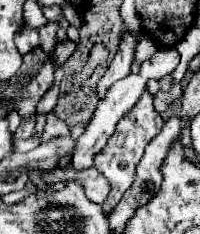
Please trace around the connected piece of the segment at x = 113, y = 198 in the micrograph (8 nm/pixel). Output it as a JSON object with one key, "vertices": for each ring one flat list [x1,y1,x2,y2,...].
{"vertices":[[144,91,142,99,136,103,136,107,134,107,128,115,124,115,124,117,120,119,120,123,116,125,116,131,114,131,112,137,108,139,106,147,104,147,100,153,96,153,94,167,96,167,96,169,108,179,108,183,110,183,108,199,106,199,104,205,102,205,104,213,110,213,110,211,118,205,118,201,122,199,122,195,130,189,130,185,132,185,132,181,134,181,134,175,136,175,136,165,138,165,138,161,140,161,142,155,144,155,144,147,160,133,160,127,162,127,162,125,164,125,164,119,154,111,154,107,152,107,152,95,150,95,148,91]]}

